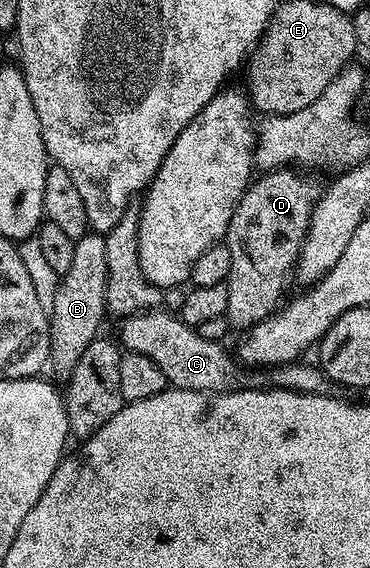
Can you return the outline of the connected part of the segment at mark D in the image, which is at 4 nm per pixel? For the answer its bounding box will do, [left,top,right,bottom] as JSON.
[224,167,322,331]

